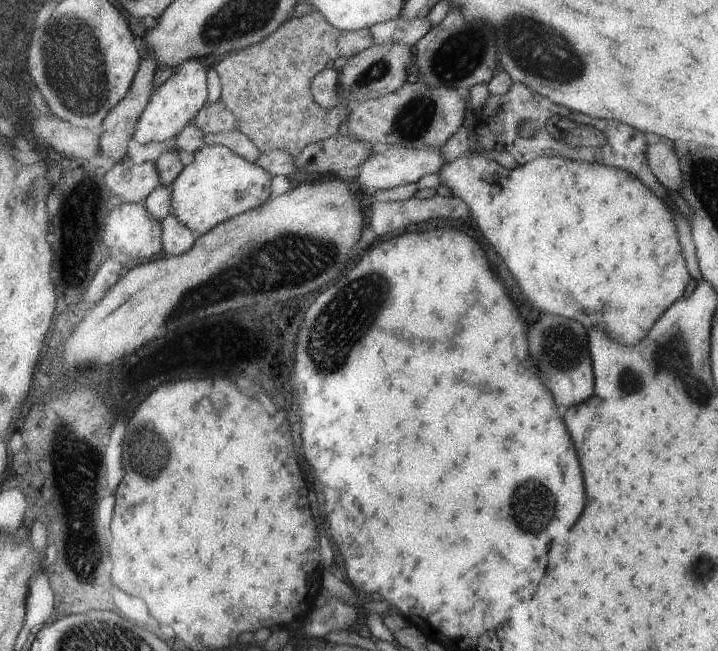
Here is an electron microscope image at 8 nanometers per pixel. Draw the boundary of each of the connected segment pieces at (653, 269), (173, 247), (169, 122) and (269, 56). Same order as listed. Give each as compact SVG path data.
M481 151L466 152L464 156L444 164L437 174L440 176L442 184L450 188L451 196L456 196L464 204L468 204L468 208L472 212L472 219L480 226L480 232L494 246L494 250L502 256L502 260L510 268L512 276L516 278L518 286L522 288L524 296L530 300L530 304L534 308L576 320L586 329L590 326L600 328L602 332L606 332L606 336L609 336L610 340L614 340L618 344L634 346L644 340L654 324L662 317L662 314L676 300L683 298L686 286L692 280L686 266L686 260L684 260L684 254L682 254L682 246L678 240L678 232L676 232L676 224L674 224L670 208L666 206L666 202L662 202L662 198L658 198L652 190L649 190L648 186L638 182L634 176L630 176L630 172L600 164L548 156L540 156L527 164L516 166L514 169L506 169L492 158L486 158L486 154Z
M173 214L162 220L162 243L166 255L184 254L194 245L197 237L184 222L180 222Z
M198 59L186 60L163 84L154 90L150 101L136 124L134 139L140 144L176 139L183 128L194 121L208 101L206 68Z
M313 9L300 18L288 19L277 30L274 30L265 40L248 46L236 54L226 56L218 66L216 74L221 82L221 98L224 108L234 114L238 122L236 131L248 136L260 152L286 150L296 157L310 144L327 140L338 133L338 112L332 108L322 108L314 102L310 84L318 72L325 70L330 60L336 61L340 57L352 58L374 45L372 32L364 29L361 32L352 32L335 28L322 12Z

